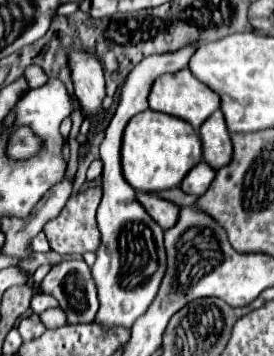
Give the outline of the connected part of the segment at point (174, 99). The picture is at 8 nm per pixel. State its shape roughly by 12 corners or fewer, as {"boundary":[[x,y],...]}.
{"boundary":[[188,69],[160,75],[148,105],[198,129],[220,99]]}

